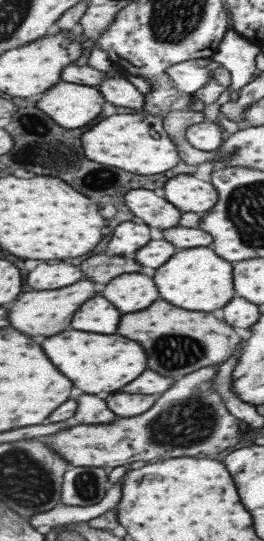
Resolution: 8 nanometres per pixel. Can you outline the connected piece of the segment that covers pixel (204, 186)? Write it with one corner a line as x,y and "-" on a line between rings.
178,174
164,185
165,198
184,212
208,213
220,200
218,188
213,182
202,181
192,174

